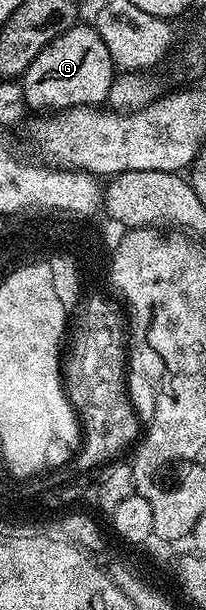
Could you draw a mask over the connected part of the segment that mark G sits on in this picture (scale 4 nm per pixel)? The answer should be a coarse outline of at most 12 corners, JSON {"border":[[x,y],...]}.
{"border":[[92,23],[35,54],[30,109],[104,105],[115,69]]}

